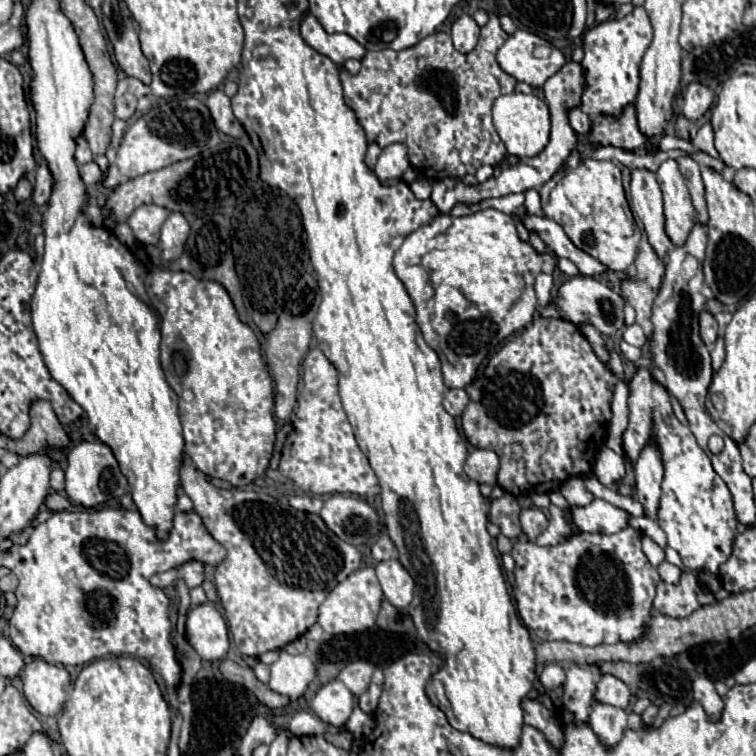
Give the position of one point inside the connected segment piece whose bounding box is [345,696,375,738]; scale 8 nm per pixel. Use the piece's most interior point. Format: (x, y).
(360, 724)

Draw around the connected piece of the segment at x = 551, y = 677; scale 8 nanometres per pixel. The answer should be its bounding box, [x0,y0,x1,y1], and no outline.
[539,664,565,690]

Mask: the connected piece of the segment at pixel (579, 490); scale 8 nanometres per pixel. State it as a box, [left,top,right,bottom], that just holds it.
[561,476,593,506]

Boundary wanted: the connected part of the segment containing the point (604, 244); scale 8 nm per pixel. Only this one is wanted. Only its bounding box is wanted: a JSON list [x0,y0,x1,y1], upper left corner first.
[539,158,642,272]

